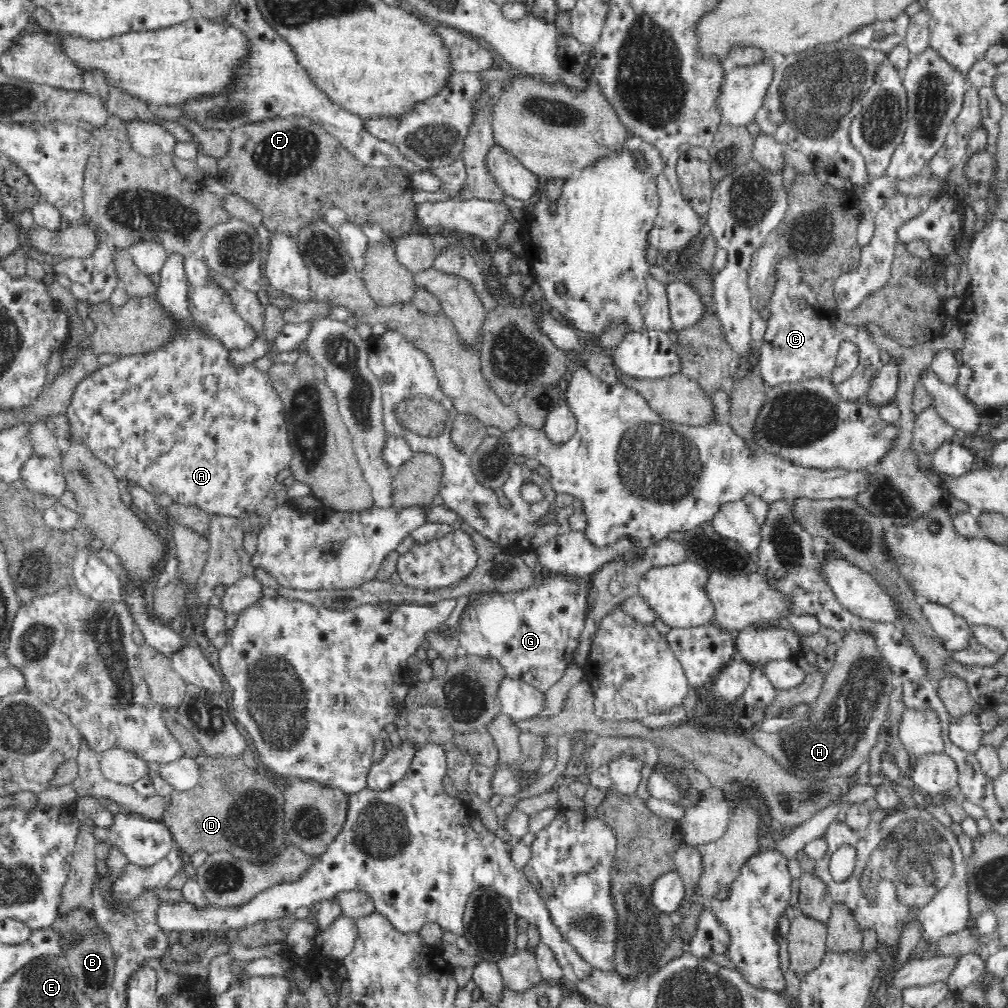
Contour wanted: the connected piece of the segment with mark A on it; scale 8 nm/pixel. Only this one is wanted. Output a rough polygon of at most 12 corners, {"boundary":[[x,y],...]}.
{"boundary":[[185,256],[180,334],[71,394],[120,486],[244,519],[293,456],[253,363],[189,326]]}

